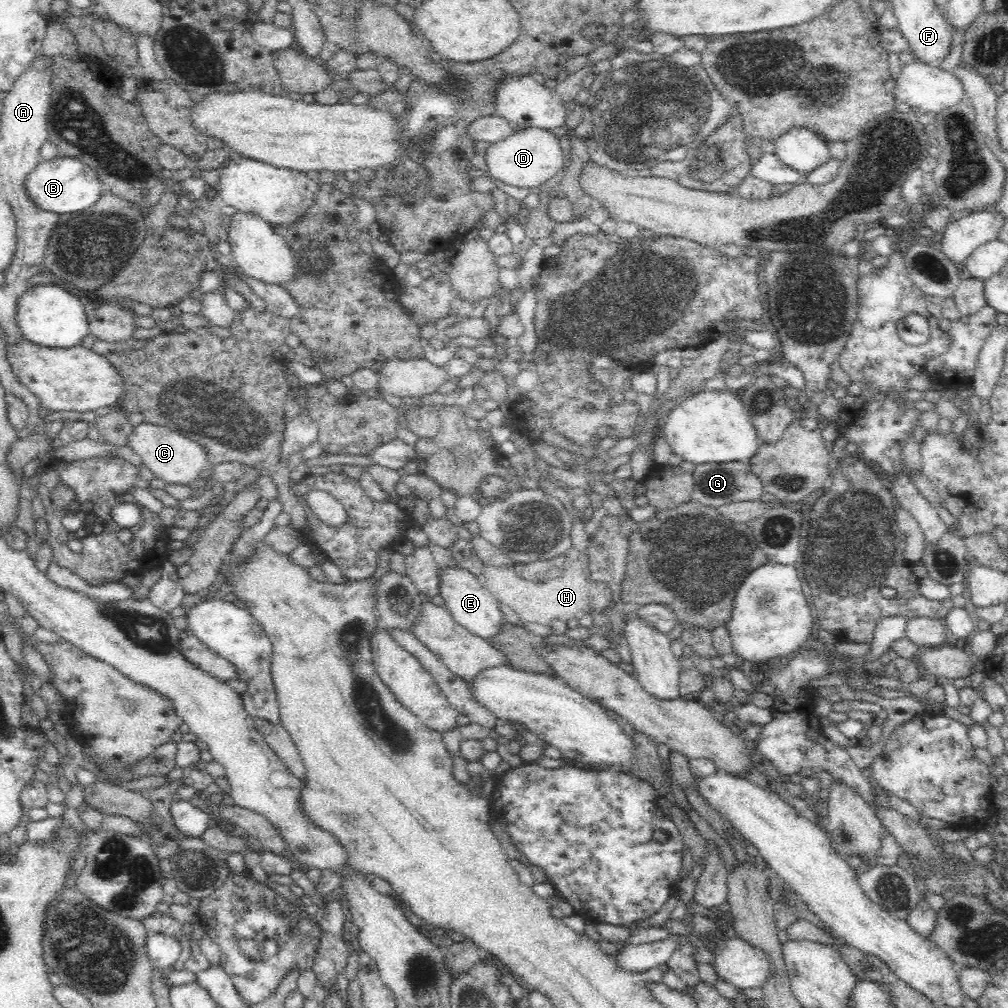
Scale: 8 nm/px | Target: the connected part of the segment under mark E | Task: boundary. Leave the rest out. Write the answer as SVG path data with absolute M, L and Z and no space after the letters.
M449 563L448 566L437 566L436 577L438 577L438 595L444 600L444 609L450 613L452 620L460 626L467 628L472 634L480 638L490 638L498 632L498 626L502 624L502 611L498 607L498 601L494 595L485 587L481 577L472 574L457 563Z

